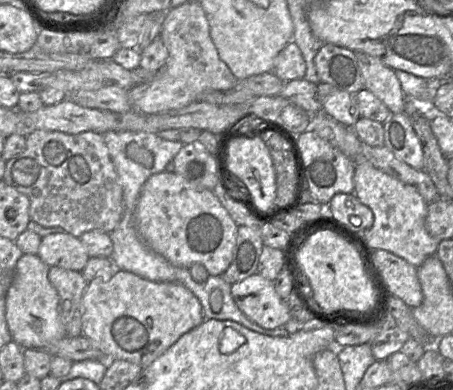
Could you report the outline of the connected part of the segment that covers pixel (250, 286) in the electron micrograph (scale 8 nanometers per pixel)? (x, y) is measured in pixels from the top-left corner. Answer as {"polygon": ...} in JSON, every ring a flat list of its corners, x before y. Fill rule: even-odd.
{"polygon":[[258,273,232,284,231,295,239,310,264,329,282,327,291,319,286,301,279,297,273,282]]}

